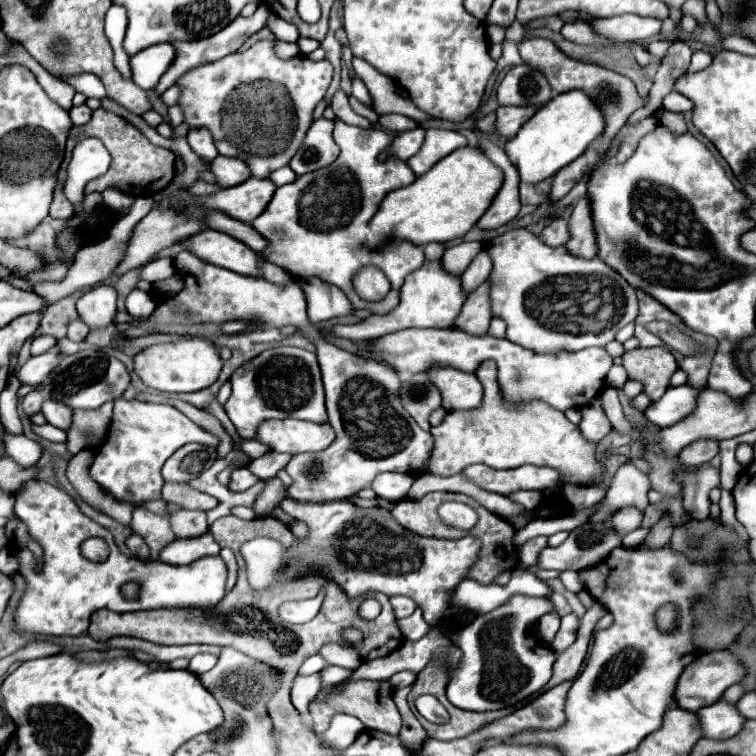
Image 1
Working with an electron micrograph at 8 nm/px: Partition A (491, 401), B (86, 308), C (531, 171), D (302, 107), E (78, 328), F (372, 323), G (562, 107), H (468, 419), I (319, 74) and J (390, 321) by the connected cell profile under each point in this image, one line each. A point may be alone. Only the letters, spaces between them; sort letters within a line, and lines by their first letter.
A H
B
C G
D I
E
F J

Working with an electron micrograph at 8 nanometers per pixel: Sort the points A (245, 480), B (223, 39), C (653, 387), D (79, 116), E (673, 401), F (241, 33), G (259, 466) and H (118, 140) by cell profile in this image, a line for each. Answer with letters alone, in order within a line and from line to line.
A
B F
C
D
E
G
H

